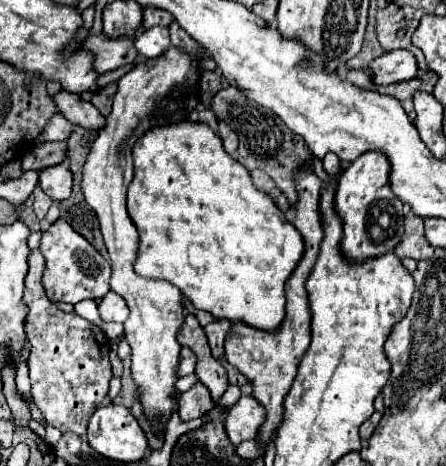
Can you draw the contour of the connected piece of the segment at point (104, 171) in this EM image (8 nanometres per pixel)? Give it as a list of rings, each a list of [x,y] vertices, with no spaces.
[[[170,46],[160,58],[138,62],[120,78],[112,112],[88,152],[82,180],[84,198],[98,214],[100,230],[112,260],[110,288],[120,294],[130,308],[130,316],[124,322],[124,336],[132,348],[132,376],[138,388],[138,400],[156,432],[164,430],[166,416],[178,404],[178,398],[172,398],[172,394],[176,392],[174,384],[178,380],[176,366],[180,352],[176,334],[184,320],[184,308],[180,306],[182,294],[176,286],[164,280],[142,278],[132,268],[138,254],[138,232],[126,212],[126,188],[132,180],[134,142],[144,136],[146,130],[188,120],[190,112],[200,104],[200,60],[198,54]]]

